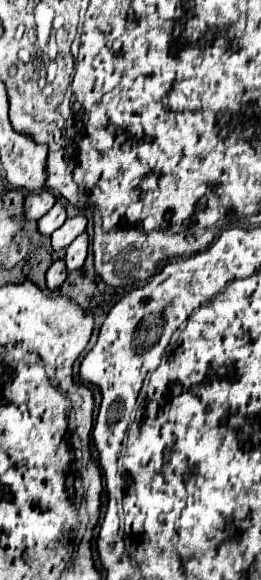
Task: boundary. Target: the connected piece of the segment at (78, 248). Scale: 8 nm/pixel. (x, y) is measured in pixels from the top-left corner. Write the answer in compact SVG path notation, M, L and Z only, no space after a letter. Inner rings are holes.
M82 233L80 237L76 237L68 249L66 249L66 267L68 271L74 271L78 267L84 265L84 259L86 259L86 249L88 249L88 235Z

